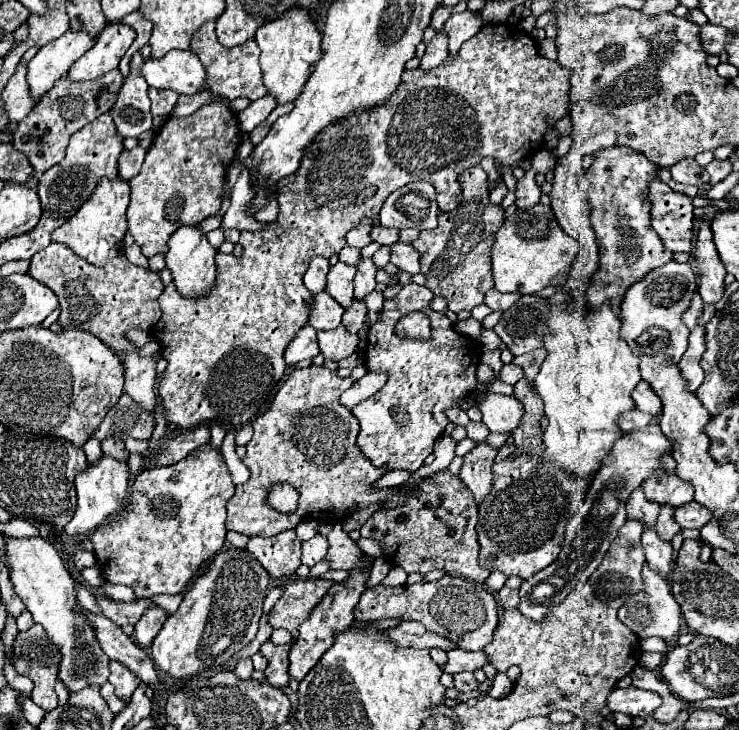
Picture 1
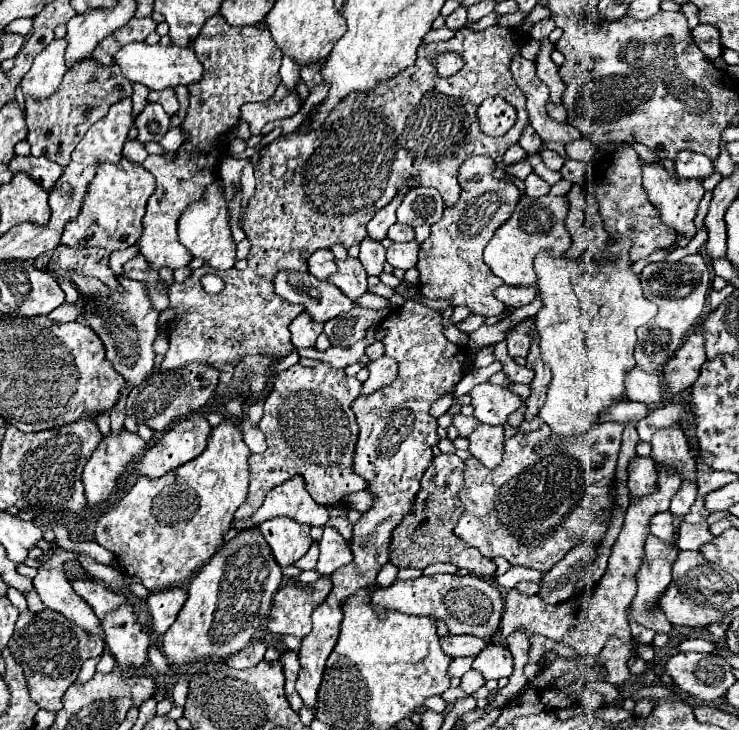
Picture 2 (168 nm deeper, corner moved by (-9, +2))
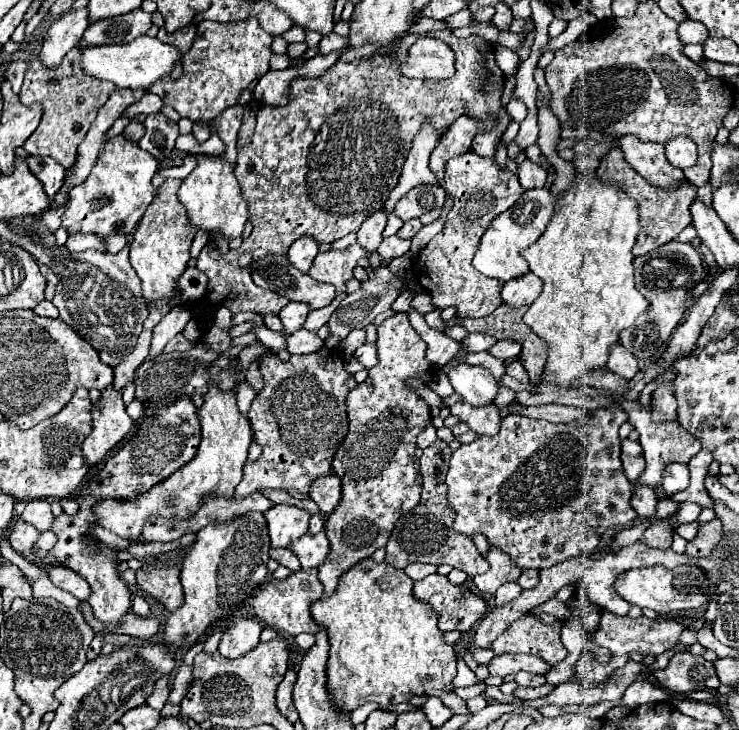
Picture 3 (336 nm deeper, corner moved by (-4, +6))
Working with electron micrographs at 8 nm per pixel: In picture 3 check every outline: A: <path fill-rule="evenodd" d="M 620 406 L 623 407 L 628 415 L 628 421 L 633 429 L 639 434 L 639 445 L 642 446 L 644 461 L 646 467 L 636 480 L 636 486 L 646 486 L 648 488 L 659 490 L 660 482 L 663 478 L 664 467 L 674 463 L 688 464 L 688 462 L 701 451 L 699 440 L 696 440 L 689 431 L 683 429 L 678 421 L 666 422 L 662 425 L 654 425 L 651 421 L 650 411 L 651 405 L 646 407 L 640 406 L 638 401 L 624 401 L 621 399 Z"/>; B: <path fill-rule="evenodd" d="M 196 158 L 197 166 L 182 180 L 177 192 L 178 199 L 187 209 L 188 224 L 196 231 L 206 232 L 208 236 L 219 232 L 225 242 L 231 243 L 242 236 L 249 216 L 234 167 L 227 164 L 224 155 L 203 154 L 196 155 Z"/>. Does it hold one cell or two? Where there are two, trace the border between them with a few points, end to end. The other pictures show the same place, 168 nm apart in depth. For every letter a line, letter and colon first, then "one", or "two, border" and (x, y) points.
A: one
B: one

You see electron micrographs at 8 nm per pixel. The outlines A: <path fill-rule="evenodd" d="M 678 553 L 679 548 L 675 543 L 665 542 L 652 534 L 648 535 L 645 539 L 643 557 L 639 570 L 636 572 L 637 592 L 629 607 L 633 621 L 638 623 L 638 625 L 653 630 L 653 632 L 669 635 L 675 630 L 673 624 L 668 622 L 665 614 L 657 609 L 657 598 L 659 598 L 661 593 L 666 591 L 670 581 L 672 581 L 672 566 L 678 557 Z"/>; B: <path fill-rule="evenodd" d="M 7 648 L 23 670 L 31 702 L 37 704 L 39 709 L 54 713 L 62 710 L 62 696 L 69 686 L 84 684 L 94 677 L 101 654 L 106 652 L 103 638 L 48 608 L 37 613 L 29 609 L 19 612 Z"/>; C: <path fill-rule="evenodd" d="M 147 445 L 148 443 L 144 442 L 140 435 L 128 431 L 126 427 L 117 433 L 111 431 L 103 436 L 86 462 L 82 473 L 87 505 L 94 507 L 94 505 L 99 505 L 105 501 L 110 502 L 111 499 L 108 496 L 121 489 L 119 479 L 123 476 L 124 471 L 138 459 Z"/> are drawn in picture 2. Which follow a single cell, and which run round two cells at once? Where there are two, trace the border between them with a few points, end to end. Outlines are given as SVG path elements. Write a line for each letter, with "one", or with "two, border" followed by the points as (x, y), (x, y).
A: one
B: two, border (100, 656), (91, 656), (83, 663), (75, 679), (76, 682)
C: one

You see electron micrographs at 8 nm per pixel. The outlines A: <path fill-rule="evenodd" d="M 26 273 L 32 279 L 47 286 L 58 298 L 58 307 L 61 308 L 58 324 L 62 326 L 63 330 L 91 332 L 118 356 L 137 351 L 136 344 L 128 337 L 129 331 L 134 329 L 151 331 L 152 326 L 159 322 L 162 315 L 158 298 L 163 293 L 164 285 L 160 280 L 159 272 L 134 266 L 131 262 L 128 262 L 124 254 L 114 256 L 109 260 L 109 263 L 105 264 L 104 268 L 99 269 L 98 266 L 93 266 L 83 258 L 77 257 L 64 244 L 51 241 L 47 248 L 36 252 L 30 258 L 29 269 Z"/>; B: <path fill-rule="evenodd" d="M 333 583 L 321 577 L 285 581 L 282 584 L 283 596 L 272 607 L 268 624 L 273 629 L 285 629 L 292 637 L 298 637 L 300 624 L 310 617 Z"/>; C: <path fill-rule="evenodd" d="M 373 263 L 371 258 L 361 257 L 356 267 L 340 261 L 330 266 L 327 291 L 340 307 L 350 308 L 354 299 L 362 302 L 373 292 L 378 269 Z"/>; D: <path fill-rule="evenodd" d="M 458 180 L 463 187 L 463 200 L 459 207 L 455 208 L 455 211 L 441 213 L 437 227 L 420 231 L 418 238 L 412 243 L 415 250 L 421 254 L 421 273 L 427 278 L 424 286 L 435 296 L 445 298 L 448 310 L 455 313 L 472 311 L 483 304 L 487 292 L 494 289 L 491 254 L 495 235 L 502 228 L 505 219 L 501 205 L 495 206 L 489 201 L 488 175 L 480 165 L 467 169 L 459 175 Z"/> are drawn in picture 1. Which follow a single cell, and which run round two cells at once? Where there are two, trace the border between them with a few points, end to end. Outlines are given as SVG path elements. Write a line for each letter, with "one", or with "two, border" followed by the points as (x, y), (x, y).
A: one
B: one
C: two, border (356, 267), (353, 277), (354, 298)
D: one

